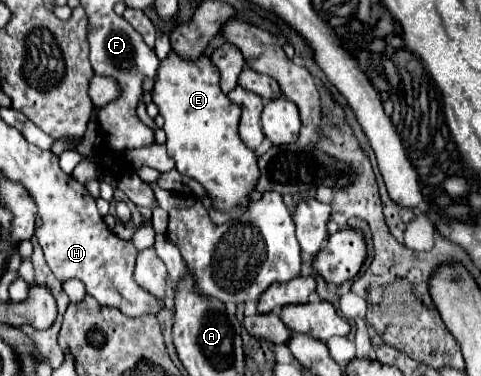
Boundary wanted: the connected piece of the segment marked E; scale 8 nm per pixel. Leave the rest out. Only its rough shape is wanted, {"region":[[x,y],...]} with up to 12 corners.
{"region":[[212,59],[160,61],[168,155],[214,207],[248,205],[256,153]]}

